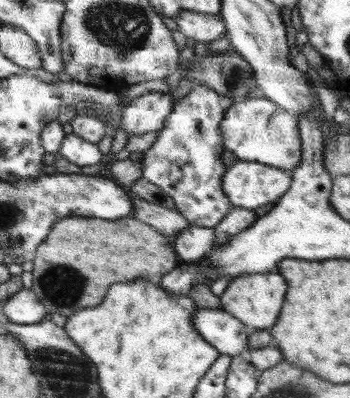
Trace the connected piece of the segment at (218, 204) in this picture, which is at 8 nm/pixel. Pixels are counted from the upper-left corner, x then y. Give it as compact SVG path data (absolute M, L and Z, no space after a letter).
M204 84L193 86L190 93L178 100L154 144L143 152L141 177L172 197L177 212L190 225L214 228L236 207L223 191L227 168L222 161L225 148L220 133L224 114L234 104L230 97Z

